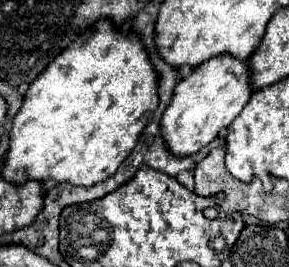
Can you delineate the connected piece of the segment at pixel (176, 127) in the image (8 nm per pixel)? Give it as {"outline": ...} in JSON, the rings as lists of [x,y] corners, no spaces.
{"outline":[[[216,55],[202,65],[198,65],[186,79],[182,79],[176,89],[172,103],[162,117],[162,135],[168,149],[174,155],[192,155],[206,147],[224,127],[228,127],[234,117],[240,115],[244,105],[252,95],[252,77],[248,61],[236,59],[232,55]]]}

